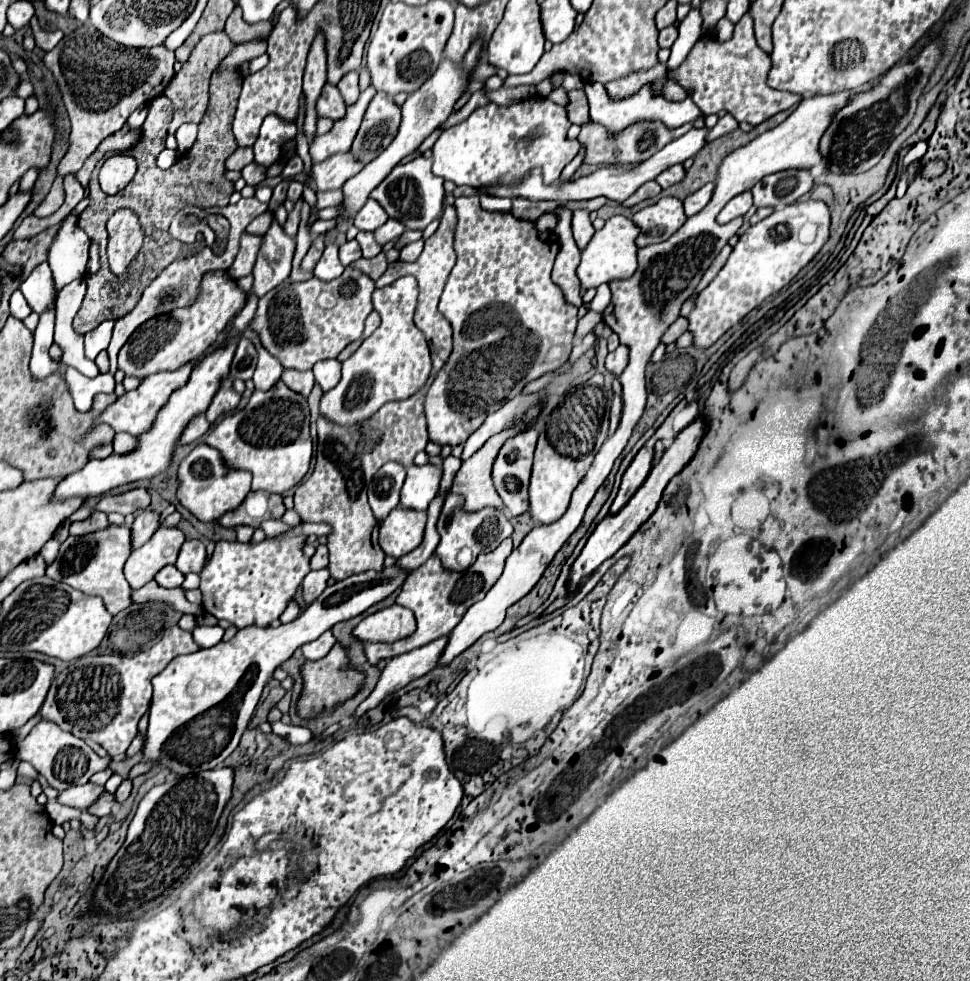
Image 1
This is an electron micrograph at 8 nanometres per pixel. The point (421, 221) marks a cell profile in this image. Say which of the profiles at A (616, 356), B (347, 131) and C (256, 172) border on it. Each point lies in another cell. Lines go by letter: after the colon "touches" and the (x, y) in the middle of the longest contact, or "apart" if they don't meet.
A: apart
B: apart
C: apart

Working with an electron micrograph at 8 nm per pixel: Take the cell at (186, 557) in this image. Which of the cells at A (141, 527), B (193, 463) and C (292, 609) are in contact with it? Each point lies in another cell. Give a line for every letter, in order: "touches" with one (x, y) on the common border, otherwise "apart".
A: apart
B: apart
C: apart

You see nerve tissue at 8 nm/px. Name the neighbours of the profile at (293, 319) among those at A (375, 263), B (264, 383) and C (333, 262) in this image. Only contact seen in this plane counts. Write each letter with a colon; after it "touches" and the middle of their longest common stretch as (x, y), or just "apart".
A: touches (363, 272)
B: touches (270, 354)
C: touches (331, 279)

